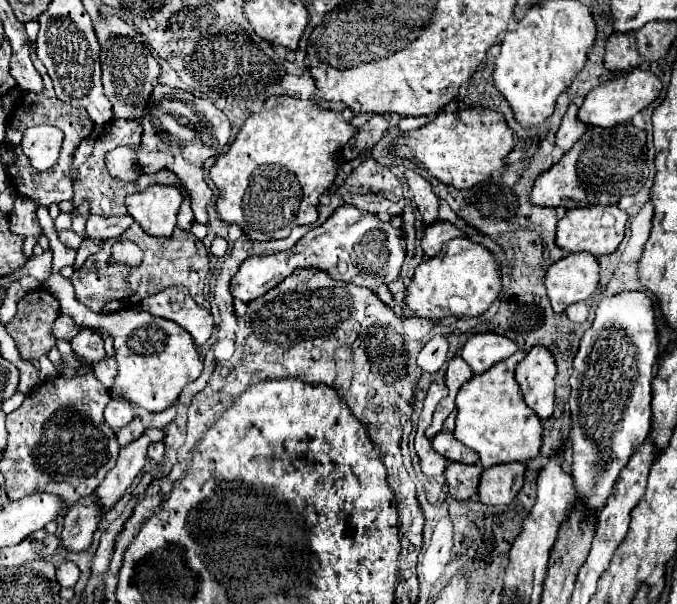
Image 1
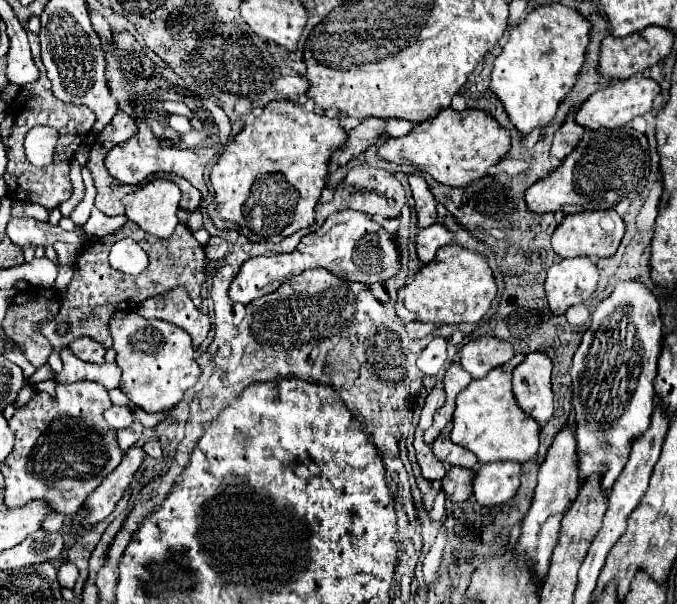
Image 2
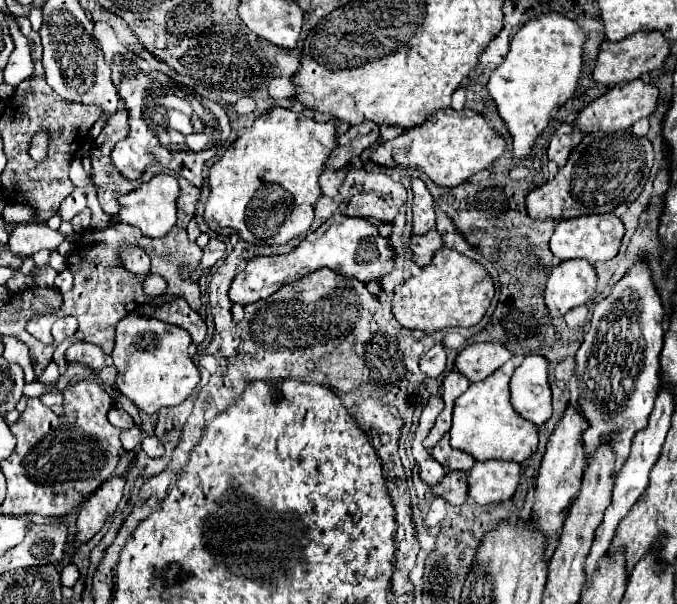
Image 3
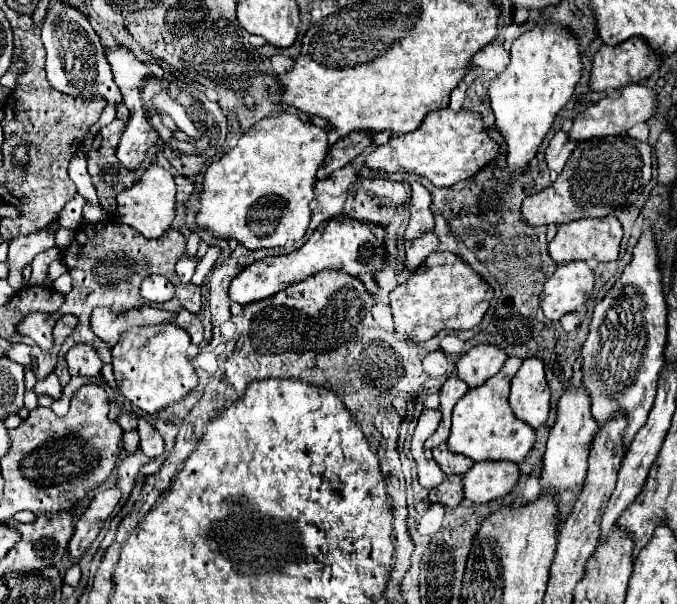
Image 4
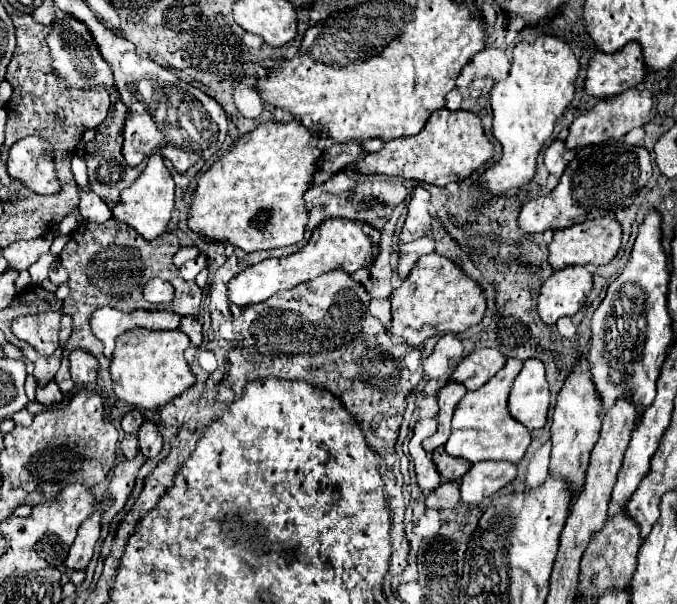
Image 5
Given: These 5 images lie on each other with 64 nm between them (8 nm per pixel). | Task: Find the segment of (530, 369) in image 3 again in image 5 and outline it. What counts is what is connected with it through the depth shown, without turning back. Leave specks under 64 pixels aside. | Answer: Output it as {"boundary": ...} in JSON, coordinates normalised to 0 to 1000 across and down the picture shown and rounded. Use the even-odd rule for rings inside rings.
{"boundary":[[[777,596],[759,629],[750,662],[753,685],[783,712],[798,712],[806,702],[812,675],[812,646],[804,626],[798,596]]]}

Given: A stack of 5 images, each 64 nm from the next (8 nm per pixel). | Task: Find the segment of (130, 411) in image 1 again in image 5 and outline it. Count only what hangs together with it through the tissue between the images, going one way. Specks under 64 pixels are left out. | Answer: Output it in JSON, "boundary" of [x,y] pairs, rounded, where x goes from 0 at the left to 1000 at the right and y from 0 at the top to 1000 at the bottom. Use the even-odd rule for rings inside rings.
{"boundary":[[[195,679],[195,682],[183,685],[183,692],[180,692],[180,712],[183,715],[204,715],[210,699],[213,699],[210,685],[204,679]]]}

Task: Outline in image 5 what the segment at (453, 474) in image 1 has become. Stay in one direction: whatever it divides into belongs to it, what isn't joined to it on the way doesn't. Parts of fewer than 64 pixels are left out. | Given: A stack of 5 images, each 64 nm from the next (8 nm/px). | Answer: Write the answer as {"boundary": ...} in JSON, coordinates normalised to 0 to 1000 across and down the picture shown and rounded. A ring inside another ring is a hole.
{"boundary":[[[653,798],[644,811],[638,811],[629,825],[629,838],[632,841],[674,841],[674,834],[679,831],[679,801],[662,801]]]}

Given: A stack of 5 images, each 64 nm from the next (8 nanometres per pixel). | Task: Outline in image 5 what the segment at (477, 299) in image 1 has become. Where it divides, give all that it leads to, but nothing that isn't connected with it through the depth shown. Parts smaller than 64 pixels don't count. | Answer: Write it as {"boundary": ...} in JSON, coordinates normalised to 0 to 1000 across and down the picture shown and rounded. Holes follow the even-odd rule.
{"boundary":[[[650,421],[623,424],[591,477],[576,487],[579,543],[576,553],[594,556],[600,570],[620,573],[647,550],[685,550],[709,536],[718,517],[718,487],[674,434]]]}

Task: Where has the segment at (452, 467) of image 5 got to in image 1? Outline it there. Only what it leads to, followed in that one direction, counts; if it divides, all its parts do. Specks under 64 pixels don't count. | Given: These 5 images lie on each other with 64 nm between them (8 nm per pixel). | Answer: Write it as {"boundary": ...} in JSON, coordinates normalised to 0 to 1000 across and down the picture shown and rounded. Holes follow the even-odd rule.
{"boundary":[[[668,682],[662,689],[662,695],[656,699],[656,709],[641,722],[638,735],[647,752],[653,752],[671,765],[703,768],[709,755],[703,755],[703,748],[697,748],[697,742],[679,735],[679,728],[674,728],[674,722],[671,722],[671,689],[674,689],[674,682]]]}

